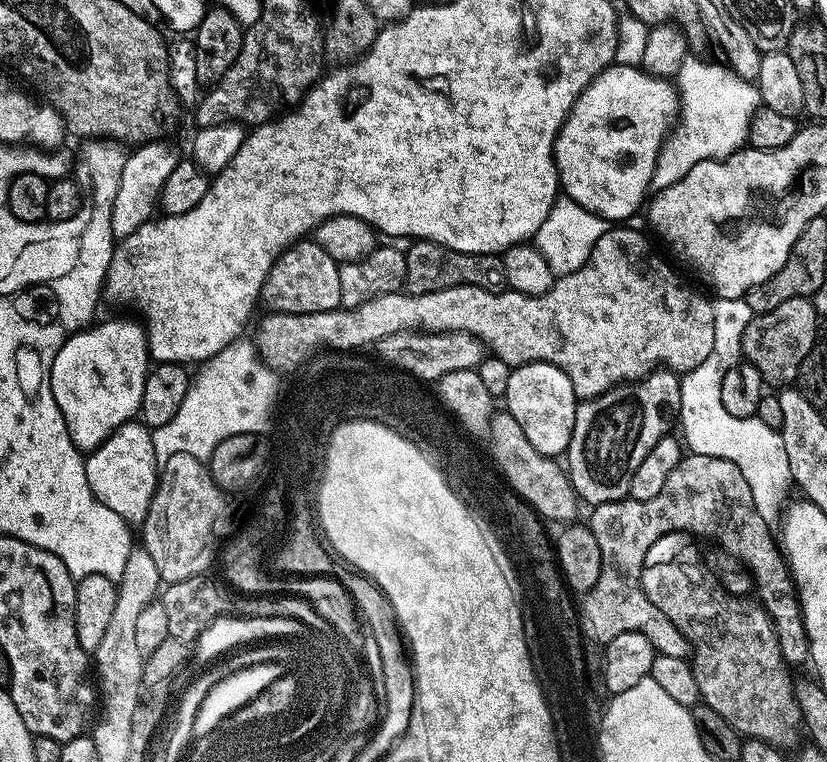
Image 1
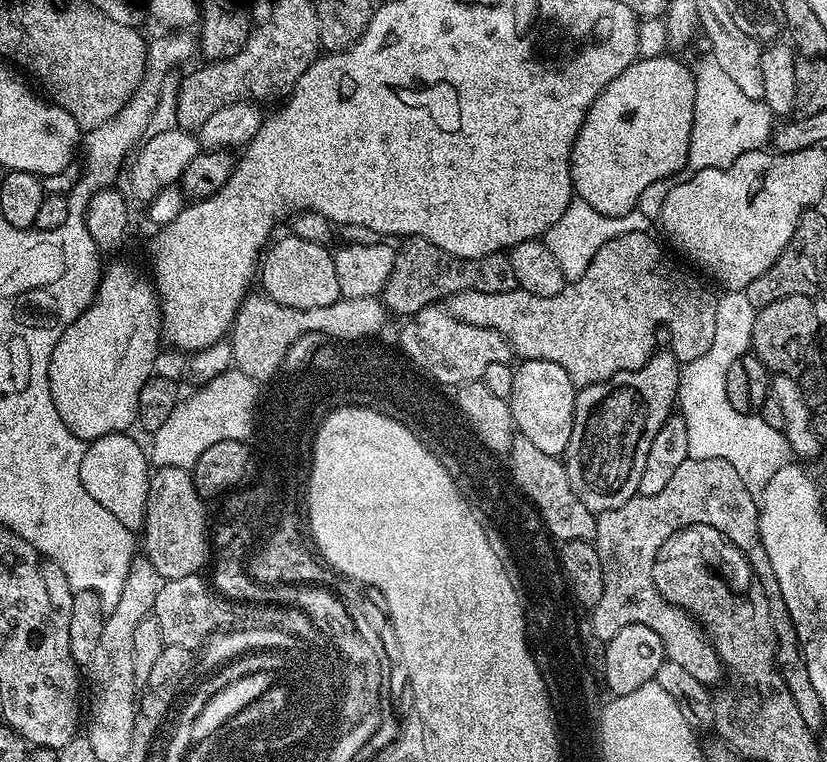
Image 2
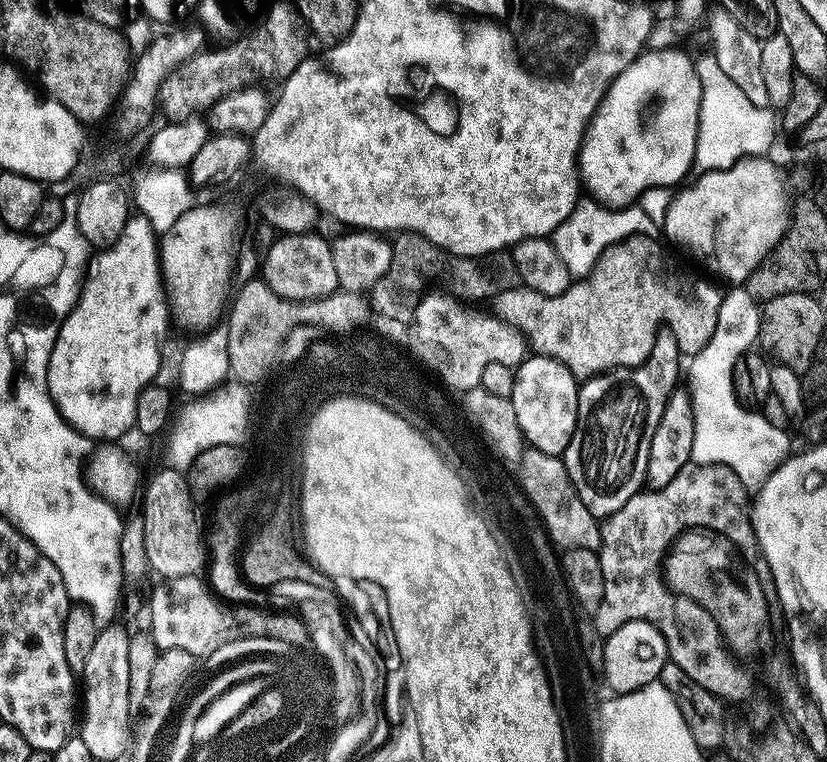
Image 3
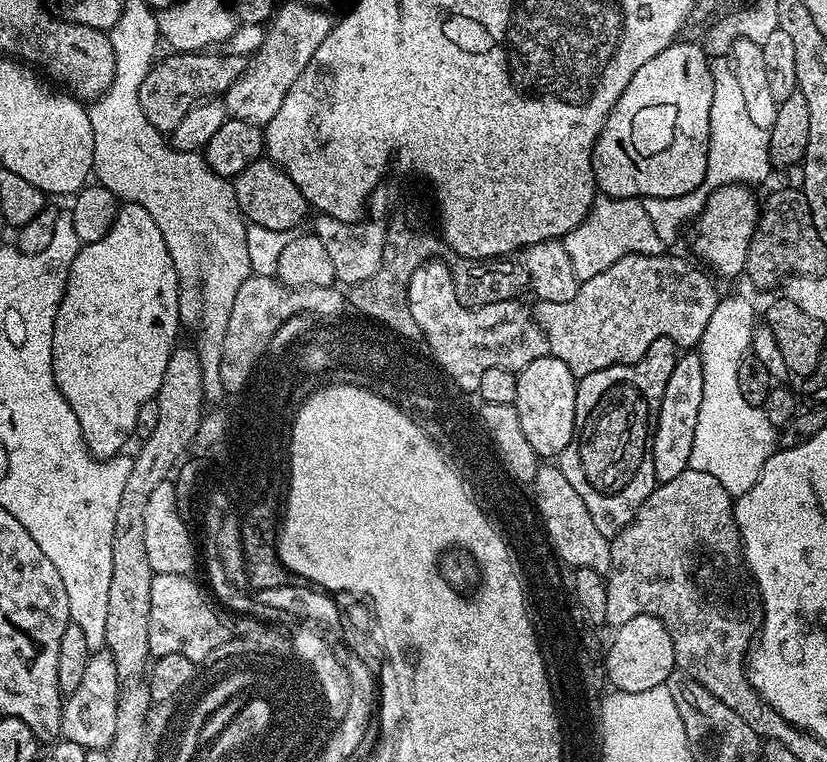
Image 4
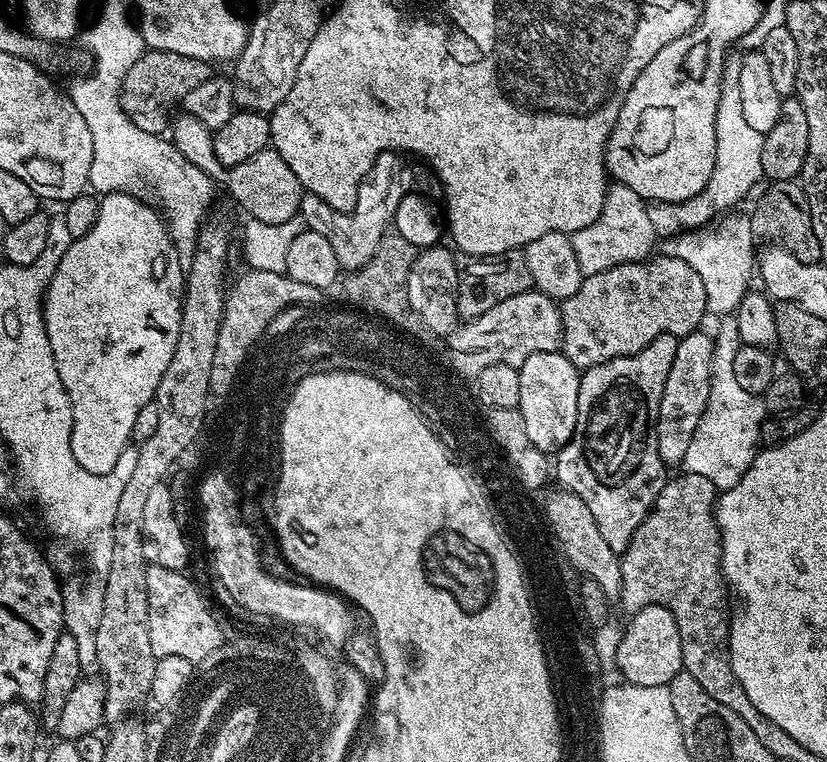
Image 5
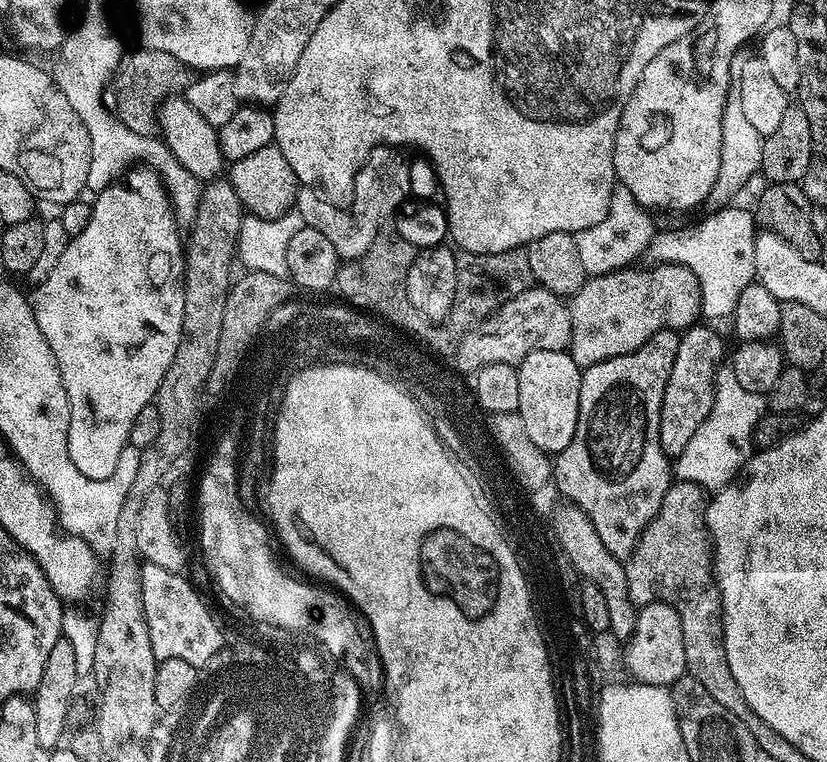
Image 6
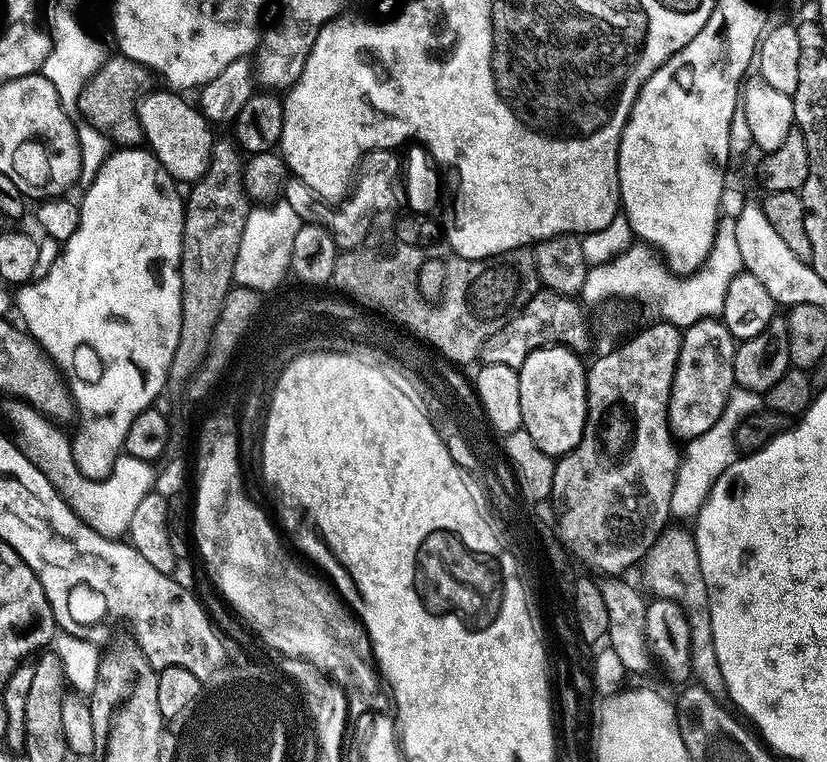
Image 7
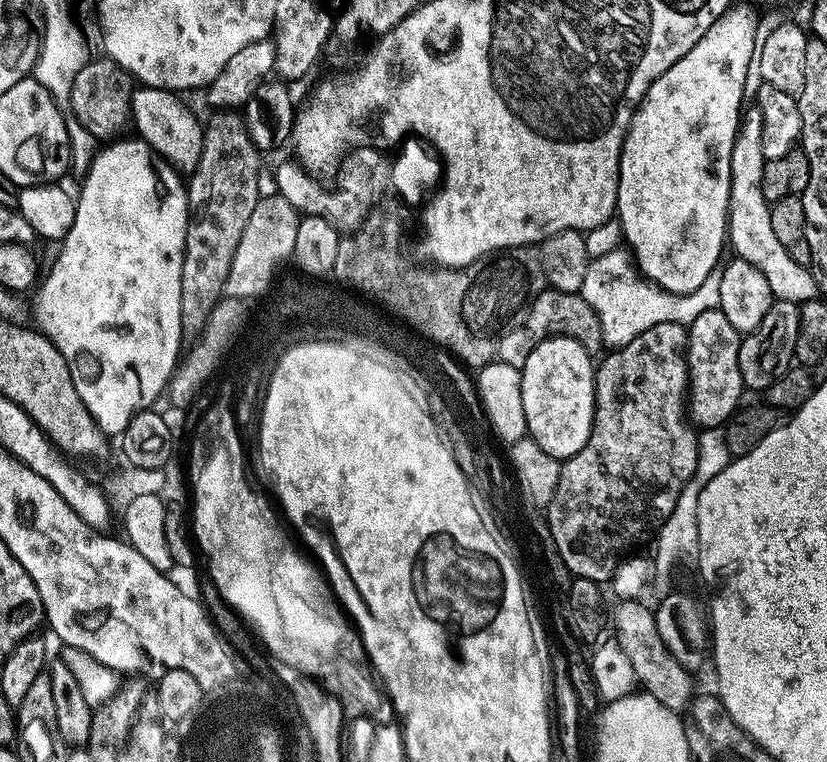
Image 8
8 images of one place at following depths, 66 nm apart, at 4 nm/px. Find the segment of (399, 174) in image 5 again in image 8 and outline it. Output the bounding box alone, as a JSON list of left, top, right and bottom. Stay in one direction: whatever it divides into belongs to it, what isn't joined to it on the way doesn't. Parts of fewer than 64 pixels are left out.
[274,146,392,234]

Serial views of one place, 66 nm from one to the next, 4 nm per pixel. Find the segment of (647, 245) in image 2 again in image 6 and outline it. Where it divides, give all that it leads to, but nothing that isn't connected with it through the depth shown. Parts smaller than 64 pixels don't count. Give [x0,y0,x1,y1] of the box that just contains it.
[570,264,701,370]

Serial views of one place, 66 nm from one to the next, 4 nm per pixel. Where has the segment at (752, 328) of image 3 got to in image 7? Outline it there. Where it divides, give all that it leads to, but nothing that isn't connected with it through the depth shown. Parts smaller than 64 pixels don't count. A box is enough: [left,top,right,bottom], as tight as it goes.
[672,388,761,518]

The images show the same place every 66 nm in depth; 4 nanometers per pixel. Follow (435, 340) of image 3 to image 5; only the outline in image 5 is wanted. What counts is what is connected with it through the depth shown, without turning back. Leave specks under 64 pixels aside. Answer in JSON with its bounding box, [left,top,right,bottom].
[408,246,564,378]

